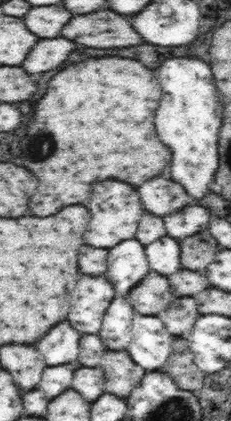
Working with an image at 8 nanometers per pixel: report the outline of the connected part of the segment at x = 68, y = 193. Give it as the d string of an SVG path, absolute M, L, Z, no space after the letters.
M99 57L99 59L87 59L87 61L81 61L81 63L75 63L75 65L69 65L67 69L59 71L51 81L49 81L49 87L45 91L45 95L39 99L39 103L35 105L35 111L33 111L33 121L27 125L27 135L21 143L21 161L27 169L31 169L37 177L39 177L39 187L37 193L31 197L31 211L33 215L37 217L43 217L43 215L55 215L55 211L67 207L67 205L77 205L77 203L87 203L87 197L89 193L93 191L93 183L99 183L99 181L105 181L105 179L123 179L125 183L131 183L131 185L141 185L157 175L161 175L163 167L169 165L171 161L171 151L167 145L163 145L153 129L153 117L155 117L155 109L159 107L159 103L155 99L161 99L161 87L157 83L157 79L153 77L153 73L141 65L139 61L135 59L125 59L125 57Z

